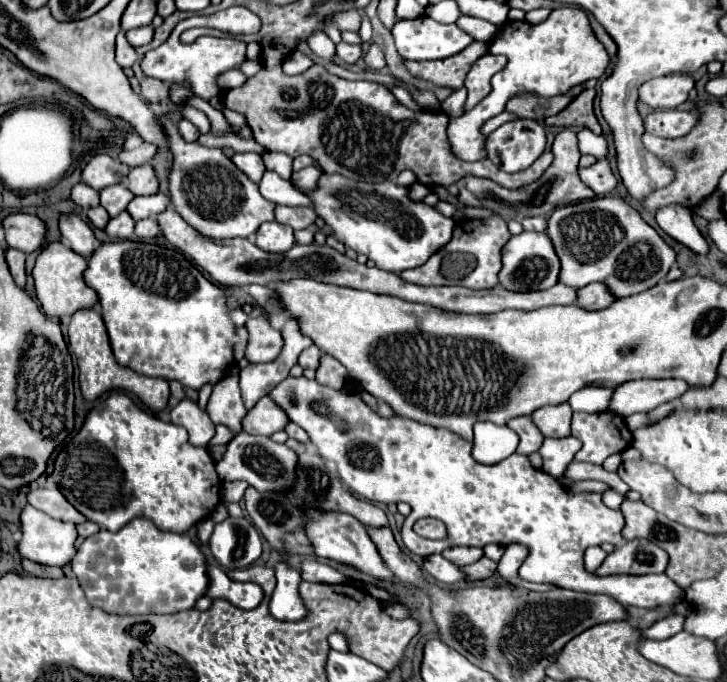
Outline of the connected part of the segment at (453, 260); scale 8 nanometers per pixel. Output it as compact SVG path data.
M499 216L473 220L473 230L467 230L465 222L459 222L453 230L453 238L447 246L439 248L427 264L403 270L399 276L411 284L435 284L435 286L465 286L471 290L485 290L499 284L497 274L501 270L501 248L511 238L507 222Z

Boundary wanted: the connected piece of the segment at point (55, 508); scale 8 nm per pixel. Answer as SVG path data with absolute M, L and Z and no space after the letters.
M57 486L53 488L43 488L43 490L33 490L29 492L29 504L35 506L37 510L57 518L57 520L65 520L65 522L87 522L87 518L83 518L83 514L79 514L61 494L61 490Z

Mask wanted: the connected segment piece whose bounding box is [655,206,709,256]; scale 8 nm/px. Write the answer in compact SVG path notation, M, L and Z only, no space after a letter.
M665 206L657 212L655 216L659 228L669 234L673 240L677 240L679 244L687 246L689 250L693 250L695 254L707 254L709 252L709 244L707 240L701 236L701 232L697 230L697 226L691 220L691 210L683 208L683 206Z

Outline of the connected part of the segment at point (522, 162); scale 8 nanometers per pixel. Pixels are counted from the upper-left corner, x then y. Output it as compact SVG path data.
M511 120L487 136L485 150L499 170L521 172L543 154L545 130L535 120Z

